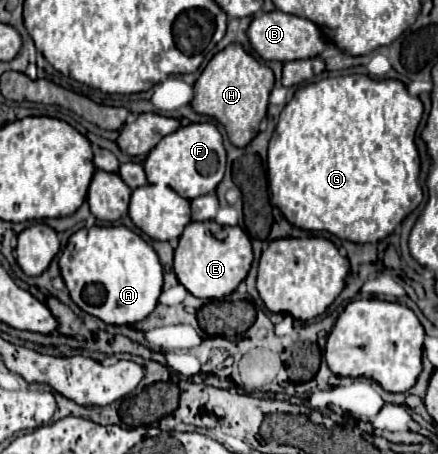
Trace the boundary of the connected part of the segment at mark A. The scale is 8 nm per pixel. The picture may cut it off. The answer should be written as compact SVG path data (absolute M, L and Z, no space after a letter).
M122 225L78 229L68 239L58 265L72 301L82 311L112 325L130 325L150 315L162 289L162 265L156 251Z

